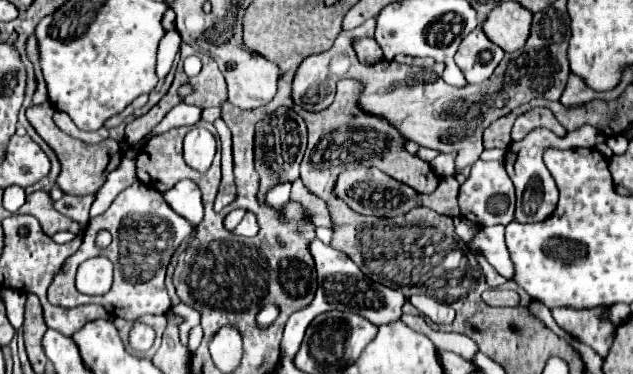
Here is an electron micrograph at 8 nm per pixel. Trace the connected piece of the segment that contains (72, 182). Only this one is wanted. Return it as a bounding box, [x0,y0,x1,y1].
[26,102,120,194]

